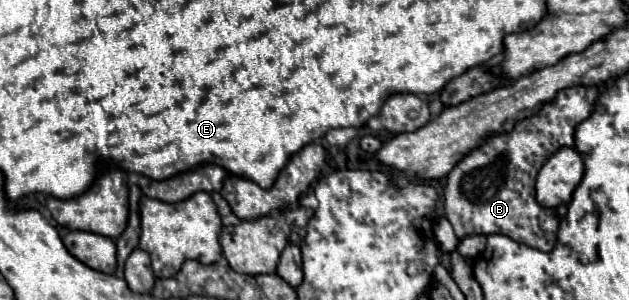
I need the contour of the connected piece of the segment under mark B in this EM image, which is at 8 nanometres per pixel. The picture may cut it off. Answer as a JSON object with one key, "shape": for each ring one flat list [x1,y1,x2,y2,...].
{"shape":[[572,86,572,88,560,90,554,102,546,104,538,114,516,122,516,126,510,134,496,134,496,136,488,138,488,142,482,148,470,152,462,162,458,162,454,166,454,170,446,176,446,188,444,188,446,218,454,226,456,236,466,238,466,236,474,236,474,234,484,234,484,236,504,234,516,242,528,244,542,252,550,252,556,244,558,218,556,218,554,210,548,210,536,202,534,182,536,182,536,176,538,176,538,170,542,168,542,164,558,148,574,146,574,128,578,126,578,122,582,122,590,116,596,98,598,98,596,86]]}

